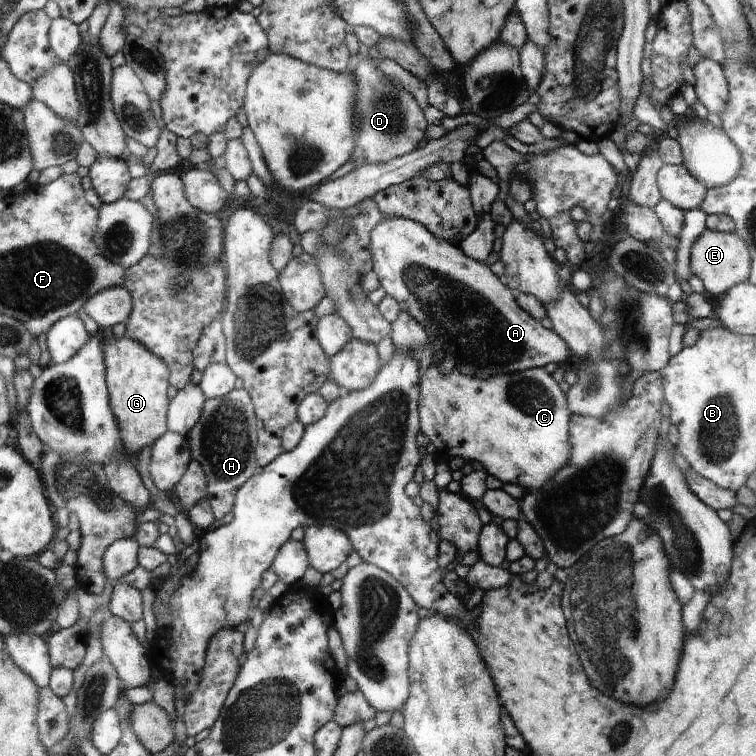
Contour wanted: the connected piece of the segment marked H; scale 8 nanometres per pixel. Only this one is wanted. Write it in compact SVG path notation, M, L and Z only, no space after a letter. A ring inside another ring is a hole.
M233 389L226 396L206 399L202 415L186 436L191 458L198 462L207 476L207 498L215 518L222 518L234 510L235 496L252 476L258 475L261 468L256 465L255 449L257 444L256 418L250 396L243 390Z

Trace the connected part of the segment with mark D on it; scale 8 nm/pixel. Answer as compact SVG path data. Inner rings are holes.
M359 54L355 70L359 86L357 99L357 144L354 159L358 165L388 163L415 151L416 144L426 136L426 118L416 106L416 100L395 80L379 70L379 62Z

